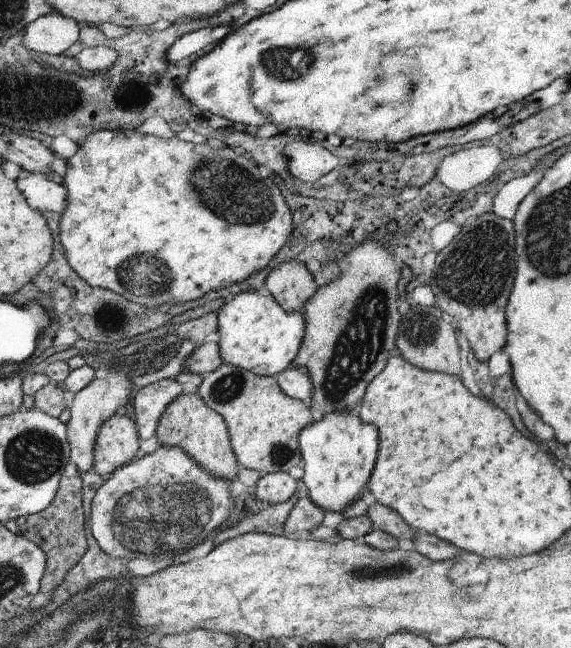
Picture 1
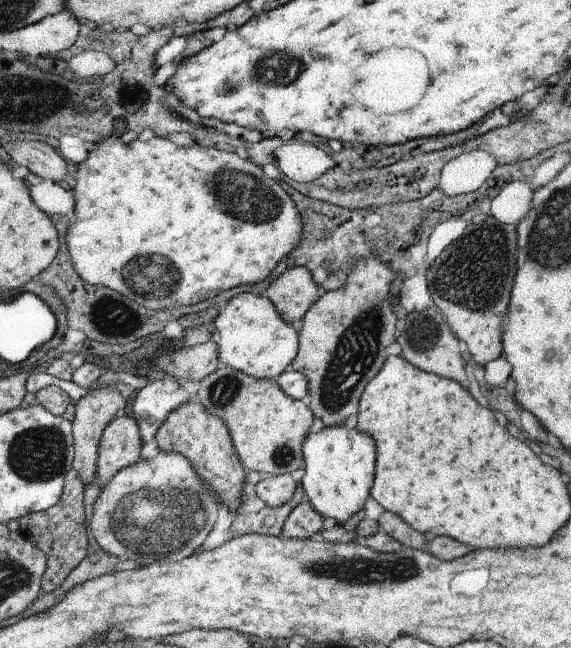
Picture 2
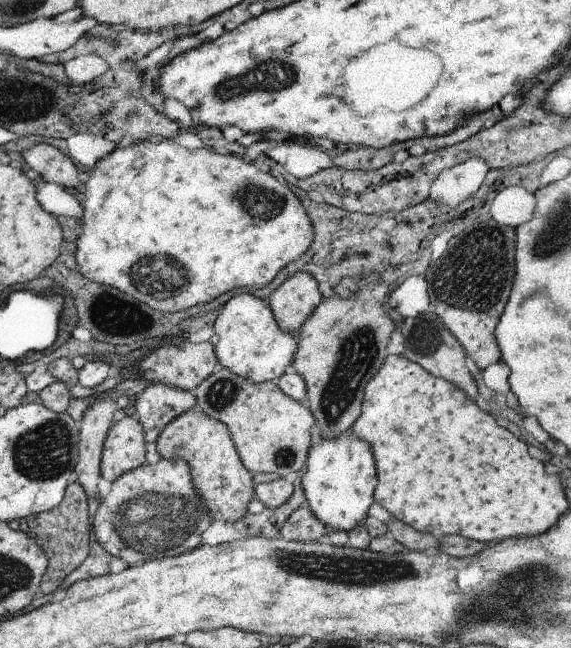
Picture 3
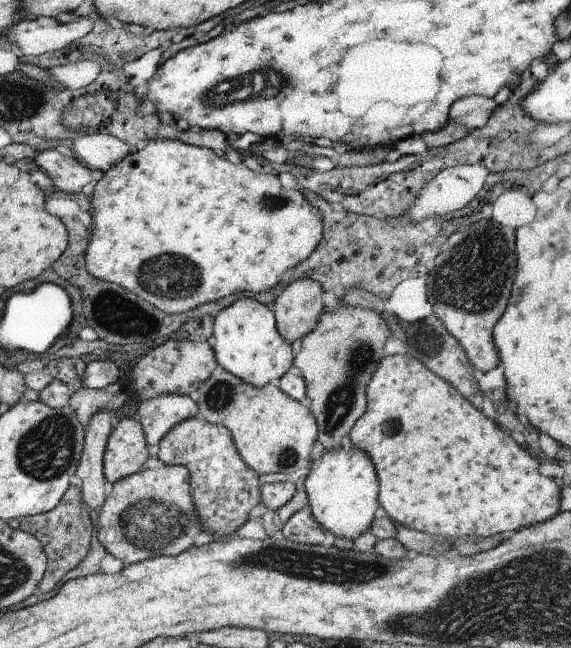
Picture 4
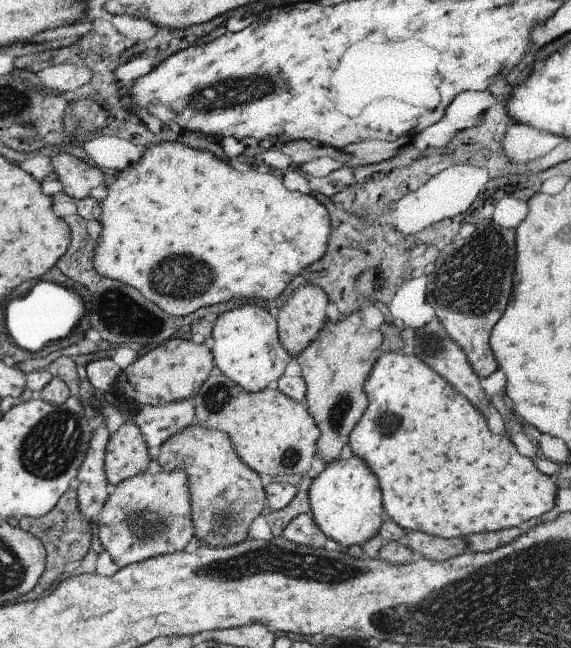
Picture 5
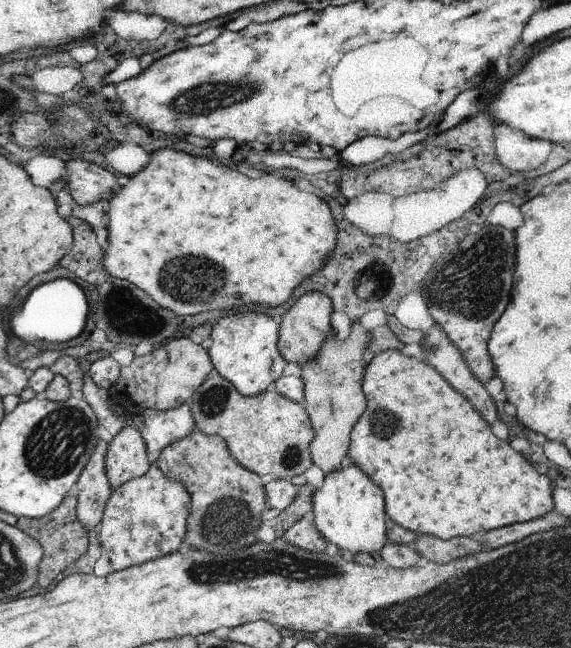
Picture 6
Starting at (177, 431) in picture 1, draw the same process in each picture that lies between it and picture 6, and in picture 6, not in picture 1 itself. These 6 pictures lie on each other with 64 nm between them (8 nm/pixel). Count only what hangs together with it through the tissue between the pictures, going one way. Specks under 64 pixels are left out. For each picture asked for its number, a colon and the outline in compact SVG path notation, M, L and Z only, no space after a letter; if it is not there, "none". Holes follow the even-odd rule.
2: M189 400L167 414L163 424L155 432L155 442L161 452L183 454L197 470L199 478L203 478L203 482L221 498L221 502L225 504L223 508L233 514L233 510L239 506L239 488L245 482L245 468L239 462L227 424L219 416L211 414L201 402Z
3: M193 406L191 410L179 414L173 418L157 436L157 454L167 460L185 460L191 468L193 486L201 494L205 506L209 508L209 514L213 522L225 520L225 522L239 522L245 520L245 506L253 498L251 490L251 472L243 466L241 458L237 456L235 444L229 436L229 428L213 420L209 414Z
4: M191 416L175 424L157 444L159 460L165 466L187 466L191 476L193 504L197 508L203 532L215 532L219 538L235 532L235 528L249 522L247 512L261 502L257 478L259 474L249 470L249 466L239 456L231 432L225 426L209 424L199 416Z
5: M191 424L159 446L157 462L163 472L183 470L187 474L195 530L193 538L197 538L197 542L225 548L241 544L247 538L245 532L249 522L265 508L265 480L241 462L225 432Z
6: M193 430L181 440L175 440L173 444L165 446L157 456L157 466L163 472L163 476L169 476L173 480L183 482L187 488L187 494L191 496L191 508L187 518L187 534L185 534L185 548L195 548L199 552L213 552L223 554L229 550L237 550L241 546L247 546L255 540L255 528L261 524L261 512L267 508L267 496L265 496L265 480L243 468L229 452L227 442L221 436L207 436L199 430Z

